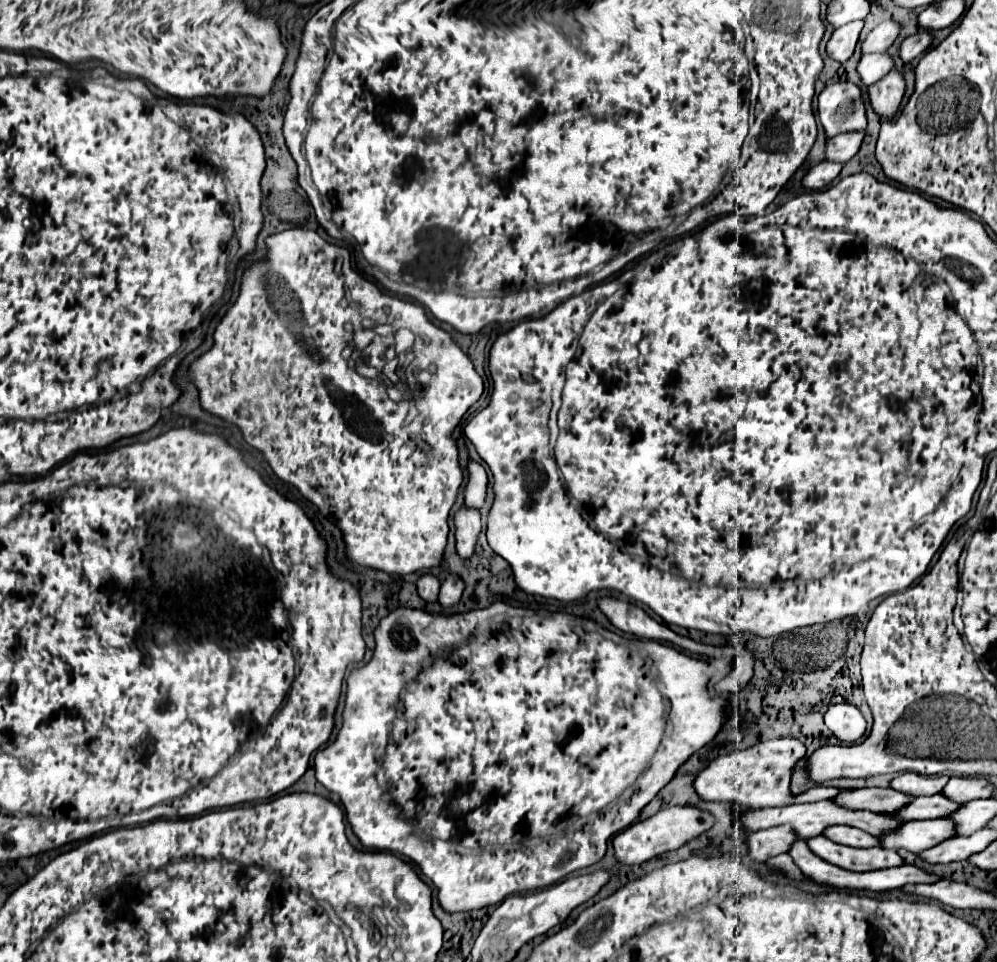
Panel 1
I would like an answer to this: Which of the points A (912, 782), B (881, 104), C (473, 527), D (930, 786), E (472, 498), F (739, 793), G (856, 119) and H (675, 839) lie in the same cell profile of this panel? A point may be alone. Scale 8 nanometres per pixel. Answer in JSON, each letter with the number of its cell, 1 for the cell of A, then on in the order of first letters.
{"A":1,"B":2,"C":3,"D":1,"E":4,"F":5,"G":6,"H":7}

